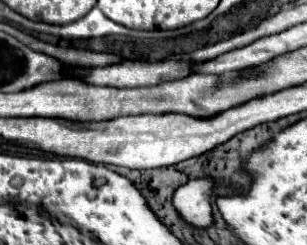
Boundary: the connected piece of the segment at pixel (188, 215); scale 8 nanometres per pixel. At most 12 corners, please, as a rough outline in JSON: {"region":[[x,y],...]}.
{"region":[[200,177],[174,191],[172,205],[196,229],[212,225],[218,179]]}

